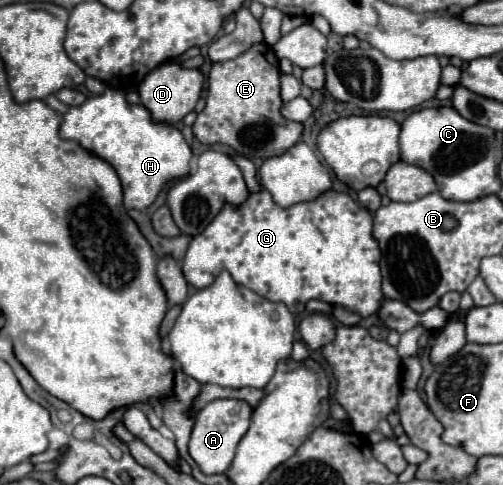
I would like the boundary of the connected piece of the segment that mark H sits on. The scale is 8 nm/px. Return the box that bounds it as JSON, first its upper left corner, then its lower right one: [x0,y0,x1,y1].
[59,89,191,209]

